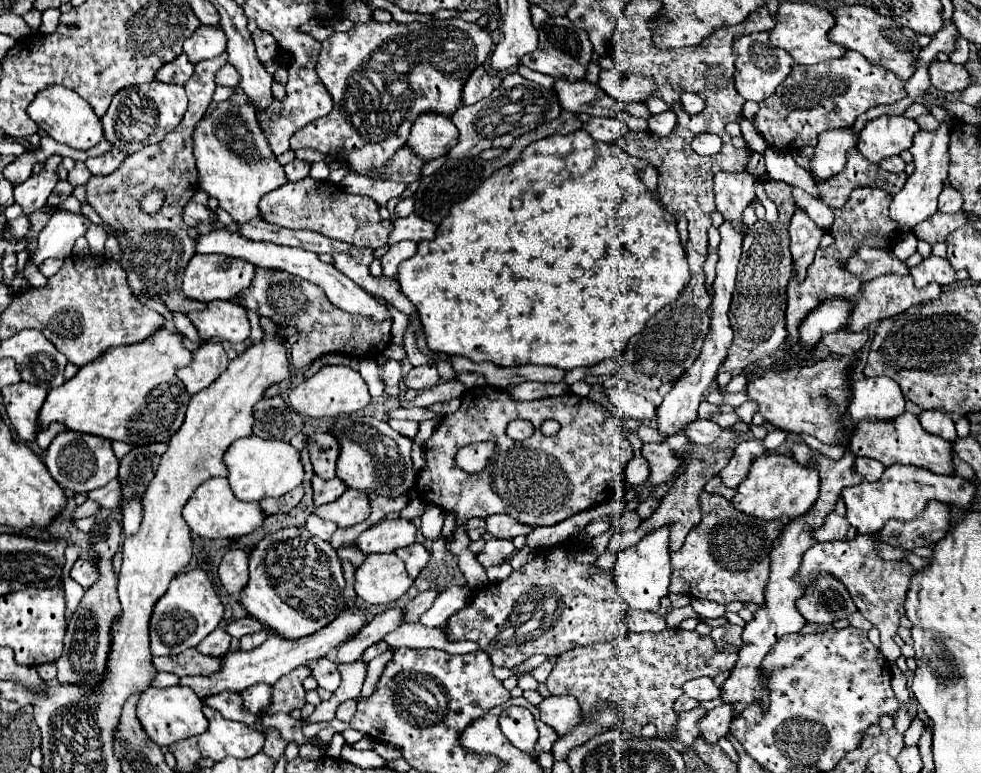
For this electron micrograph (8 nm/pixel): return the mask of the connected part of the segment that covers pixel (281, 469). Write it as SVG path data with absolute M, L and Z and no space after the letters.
M250 435L246 439L238 439L230 445L224 455L224 463L228 467L228 481L234 495L242 501L260 501L264 497L282 497L294 487L298 487L304 479L304 467L300 461L300 451L296 451L290 443L278 439L260 439Z

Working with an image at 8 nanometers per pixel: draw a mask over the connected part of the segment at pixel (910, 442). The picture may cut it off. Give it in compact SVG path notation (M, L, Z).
M904 411L900 417L888 419L888 421L880 421L880 419L858 421L852 431L852 437L850 437L850 447L856 455L872 457L872 459L884 463L884 467L900 463L900 465L924 467L924 469L936 471L940 475L948 475L954 471L952 459L950 459L952 445L946 443L942 437L924 431L922 425L918 423L918 417L908 411Z

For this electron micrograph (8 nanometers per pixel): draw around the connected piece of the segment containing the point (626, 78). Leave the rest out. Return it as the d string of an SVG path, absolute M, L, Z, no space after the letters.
M602 69L600 77L598 77L598 85L620 103L622 101L644 103L654 91L652 79L646 79L642 75L624 75L618 69L612 69L612 71Z

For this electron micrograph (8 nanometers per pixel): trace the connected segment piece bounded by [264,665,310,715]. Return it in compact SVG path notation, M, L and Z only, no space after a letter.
M296 667L282 679L278 679L272 685L272 703L266 707L264 715L276 715L276 713L292 713L294 709L302 709L306 705L304 699L304 687L302 679L310 675L308 667Z

